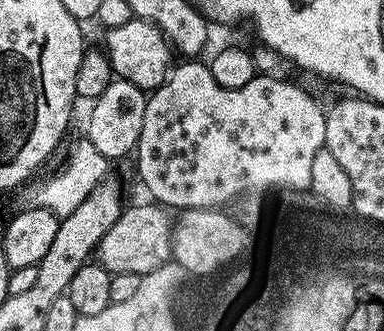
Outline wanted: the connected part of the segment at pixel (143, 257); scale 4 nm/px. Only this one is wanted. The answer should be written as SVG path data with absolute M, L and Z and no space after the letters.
M158 203L150 204L128 204L117 223L113 223L113 227L109 227L101 239L97 248L97 261L108 273L152 273L172 260L172 214Z

